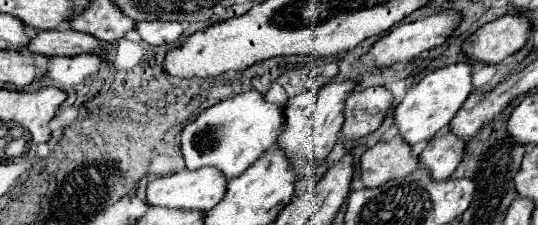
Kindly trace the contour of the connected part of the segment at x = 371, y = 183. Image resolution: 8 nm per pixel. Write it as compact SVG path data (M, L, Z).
M394 136L390 142L378 142L362 154L362 158L360 158L360 180L362 180L364 188L378 188L378 186L386 184L388 180L402 178L402 176L414 172L416 168L418 168L418 160L416 160L416 156L412 156L410 146L400 136Z

